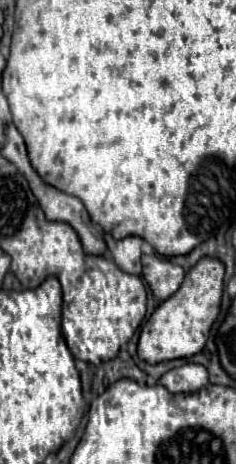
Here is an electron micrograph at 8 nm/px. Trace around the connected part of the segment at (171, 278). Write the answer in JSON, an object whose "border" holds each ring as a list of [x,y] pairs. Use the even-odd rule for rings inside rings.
{"border":[[[144,255],[142,265],[144,265],[142,277],[146,281],[146,273],[148,273],[148,285],[154,297],[158,297],[160,301],[166,301],[182,285],[184,269],[180,265],[174,265],[160,255]]]}

